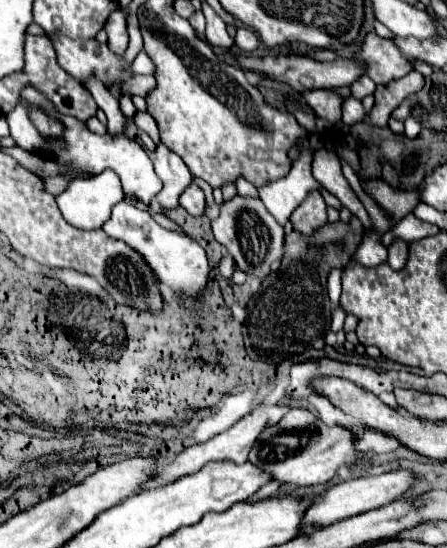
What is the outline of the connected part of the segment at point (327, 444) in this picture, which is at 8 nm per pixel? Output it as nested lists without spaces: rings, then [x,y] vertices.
[[[291,408],[281,422],[265,428],[249,452],[249,462],[253,462],[253,466],[273,474],[273,480],[287,486],[325,484],[335,476],[339,466],[349,466],[357,458],[359,454],[353,450],[353,436],[349,430],[339,426],[329,428],[303,408]]]

